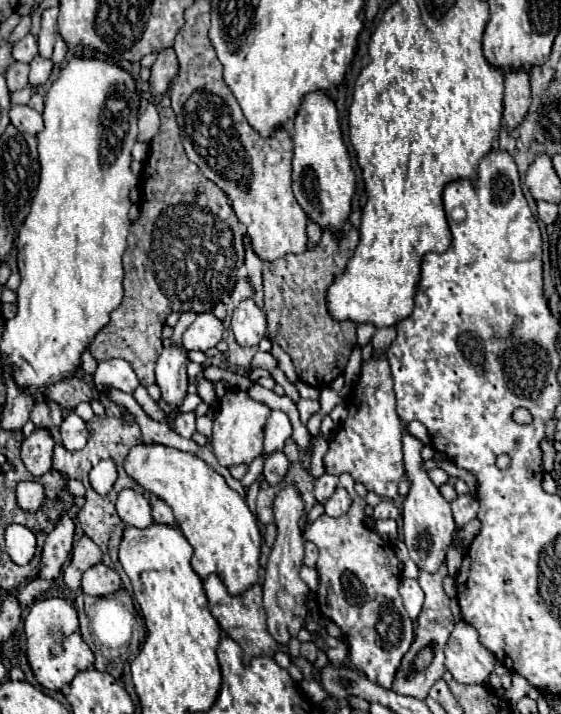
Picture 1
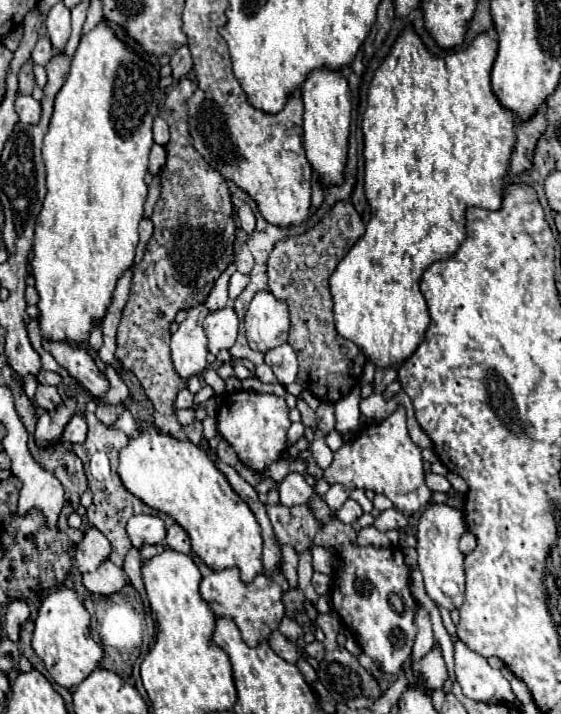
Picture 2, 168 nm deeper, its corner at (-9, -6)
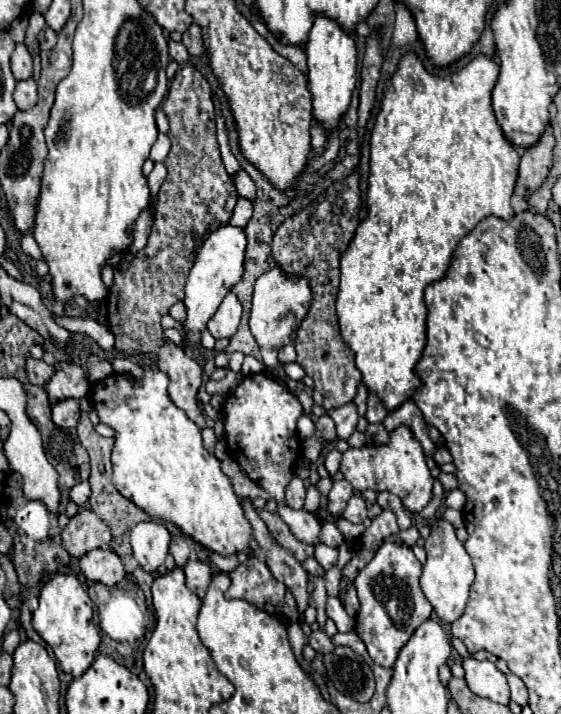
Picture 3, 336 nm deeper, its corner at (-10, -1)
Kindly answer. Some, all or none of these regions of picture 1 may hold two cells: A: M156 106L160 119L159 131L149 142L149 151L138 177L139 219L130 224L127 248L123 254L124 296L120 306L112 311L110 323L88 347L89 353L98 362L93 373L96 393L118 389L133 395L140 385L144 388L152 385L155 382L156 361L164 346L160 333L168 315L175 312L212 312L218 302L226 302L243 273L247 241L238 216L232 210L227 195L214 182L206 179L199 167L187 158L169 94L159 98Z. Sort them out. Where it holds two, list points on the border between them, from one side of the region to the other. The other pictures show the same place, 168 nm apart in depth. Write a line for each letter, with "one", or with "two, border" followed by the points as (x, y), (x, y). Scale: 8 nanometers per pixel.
A: two, border (98, 363), (110, 358), (123, 358), (131, 366), (140, 384)

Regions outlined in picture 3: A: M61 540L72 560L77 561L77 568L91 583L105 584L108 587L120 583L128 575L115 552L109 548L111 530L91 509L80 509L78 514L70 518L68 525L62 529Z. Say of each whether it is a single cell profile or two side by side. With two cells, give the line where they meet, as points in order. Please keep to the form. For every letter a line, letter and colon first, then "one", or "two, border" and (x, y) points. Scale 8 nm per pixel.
A: two, border (108, 547), (91, 549), (76, 560)

